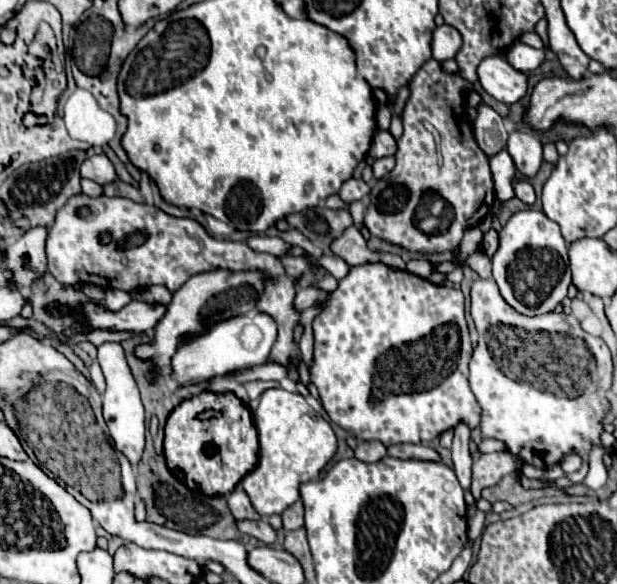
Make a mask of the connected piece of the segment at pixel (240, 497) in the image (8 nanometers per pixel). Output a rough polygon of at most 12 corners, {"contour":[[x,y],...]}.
{"contour":[[241,486],[229,494],[229,508],[235,520],[259,520]]}

